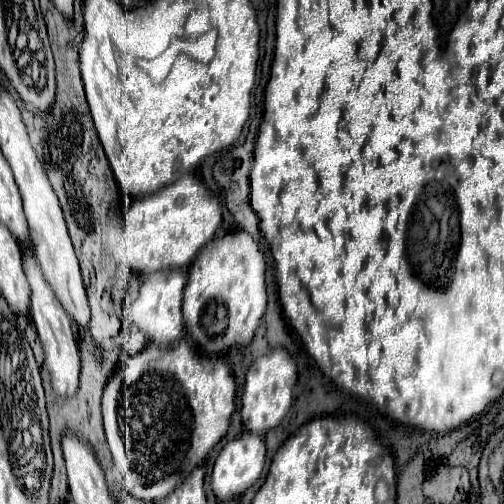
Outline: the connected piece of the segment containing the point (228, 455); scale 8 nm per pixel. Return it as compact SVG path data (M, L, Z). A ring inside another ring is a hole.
M242 431L234 439L230 439L222 451L216 457L214 471L212 471L212 491L218 501L228 501L228 499L238 499L248 487L252 487L264 467L264 457L266 457L266 443L258 433L246 433Z

